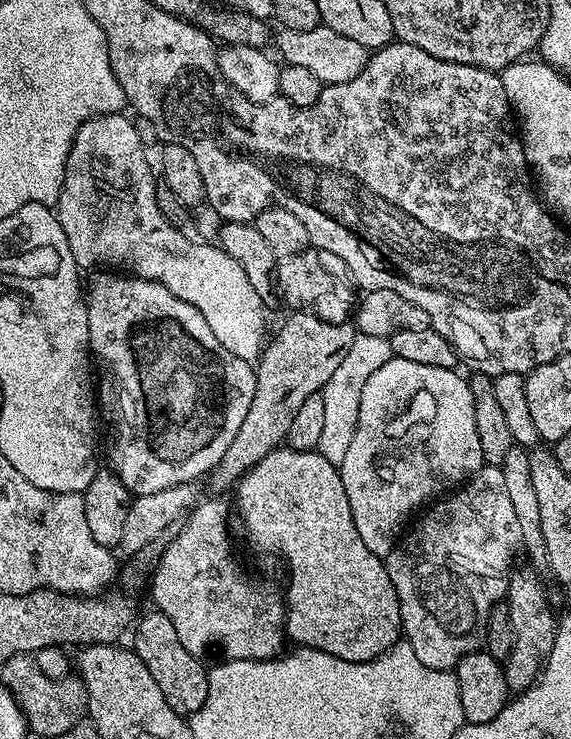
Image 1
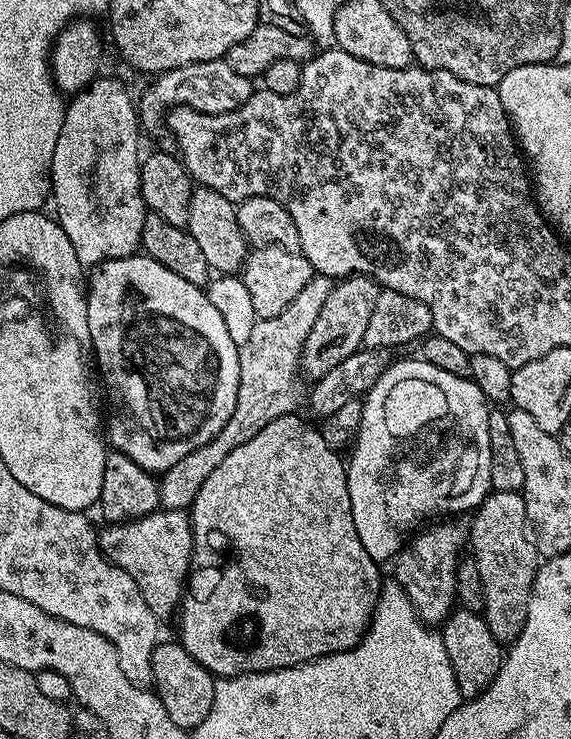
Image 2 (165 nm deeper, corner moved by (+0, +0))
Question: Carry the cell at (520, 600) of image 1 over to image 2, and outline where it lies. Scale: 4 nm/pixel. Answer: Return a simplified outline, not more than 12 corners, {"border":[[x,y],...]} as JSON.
{"border":[[489,492],[466,532],[482,613],[518,638],[542,557],[518,492]]}

